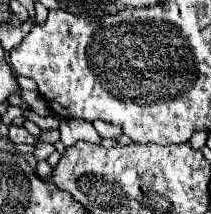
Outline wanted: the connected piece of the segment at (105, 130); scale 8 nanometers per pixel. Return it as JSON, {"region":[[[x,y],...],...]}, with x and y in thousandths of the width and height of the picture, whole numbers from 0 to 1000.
{"region":[[[450,565],[450,603],[460,603],[460,621],[479,631],[479,640],[555,640],[555,631],[573,631],[573,603],[564,593],[545,593],[545,584],[526,584],[526,575],[498,575],[498,565]]]}

